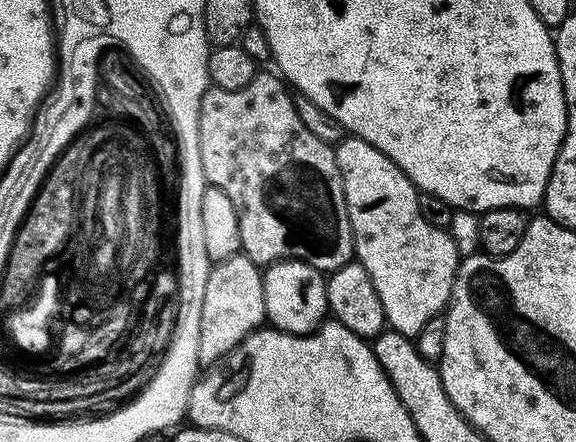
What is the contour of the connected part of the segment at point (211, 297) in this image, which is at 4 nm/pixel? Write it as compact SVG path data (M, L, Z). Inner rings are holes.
M237 253L213 262L210 277L206 277L206 294L202 300L202 333L198 337L201 360L216 361L227 356L251 331L265 322L263 284L261 264L250 261L246 254Z

